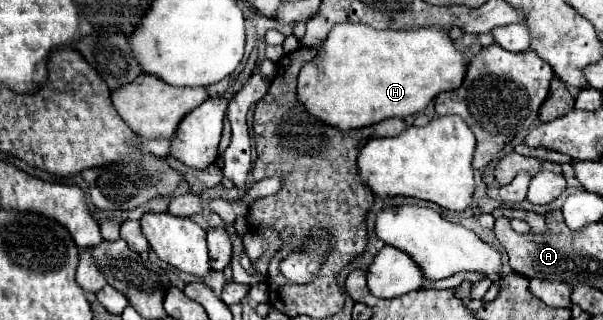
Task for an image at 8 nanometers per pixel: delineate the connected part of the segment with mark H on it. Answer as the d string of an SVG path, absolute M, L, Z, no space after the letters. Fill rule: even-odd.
M339 24L323 42L315 62L311 60L299 72L297 96L303 106L317 118L339 130L363 128L387 118L409 118L423 112L427 104L441 92L457 90L467 72L469 62L463 50L455 46L449 32L439 26L419 26L413 30L375 30L365 24Z

